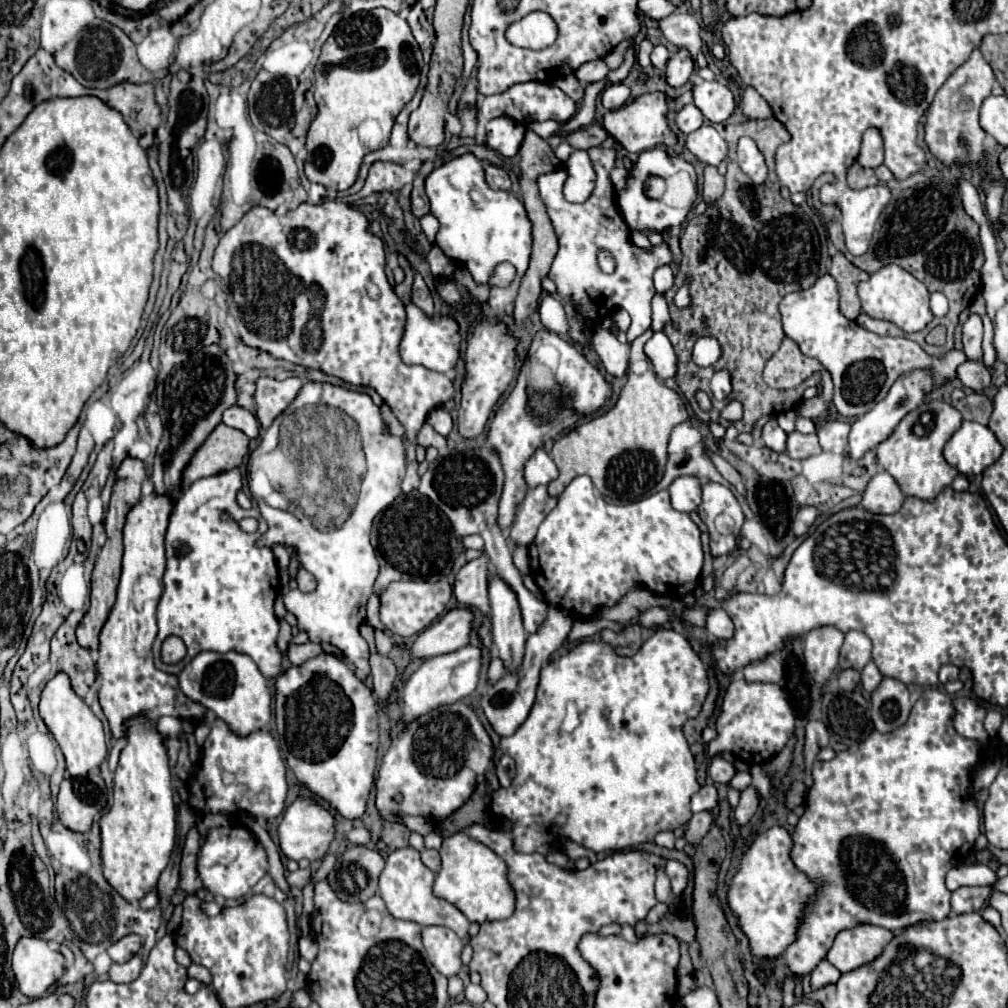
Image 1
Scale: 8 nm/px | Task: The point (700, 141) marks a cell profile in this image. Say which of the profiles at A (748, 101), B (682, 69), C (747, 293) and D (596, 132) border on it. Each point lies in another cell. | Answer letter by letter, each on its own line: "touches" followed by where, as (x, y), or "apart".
A: apart
B: apart
C: touches (727, 149)
D: apart

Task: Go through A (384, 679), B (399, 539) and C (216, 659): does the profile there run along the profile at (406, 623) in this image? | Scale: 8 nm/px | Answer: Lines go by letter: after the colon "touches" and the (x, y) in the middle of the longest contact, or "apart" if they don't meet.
A: apart
B: touches (412, 579)
C: apart

